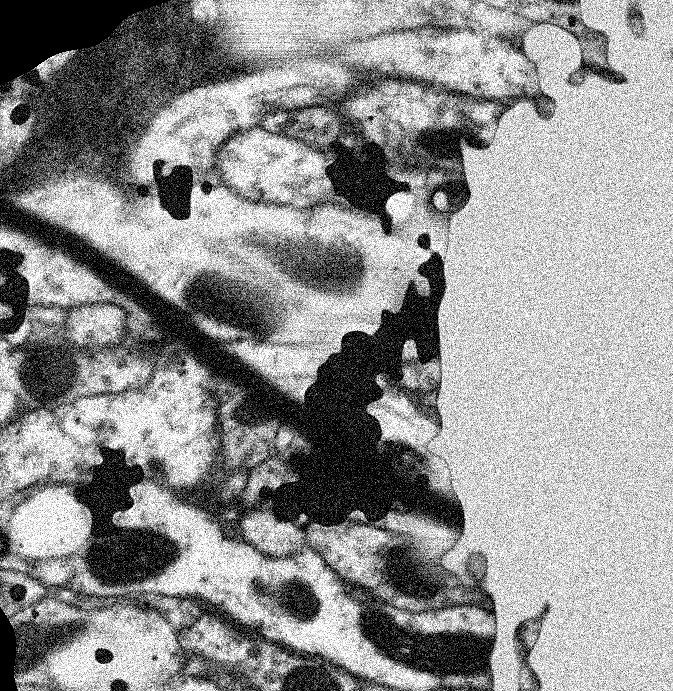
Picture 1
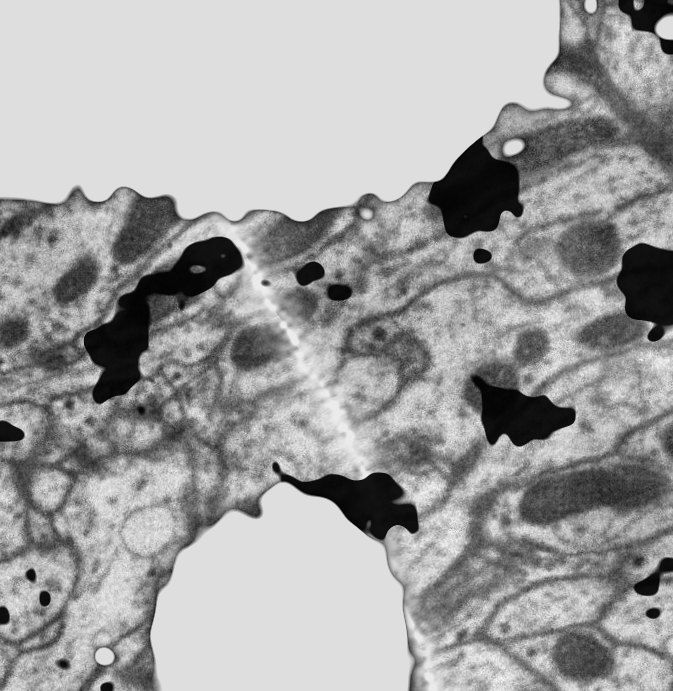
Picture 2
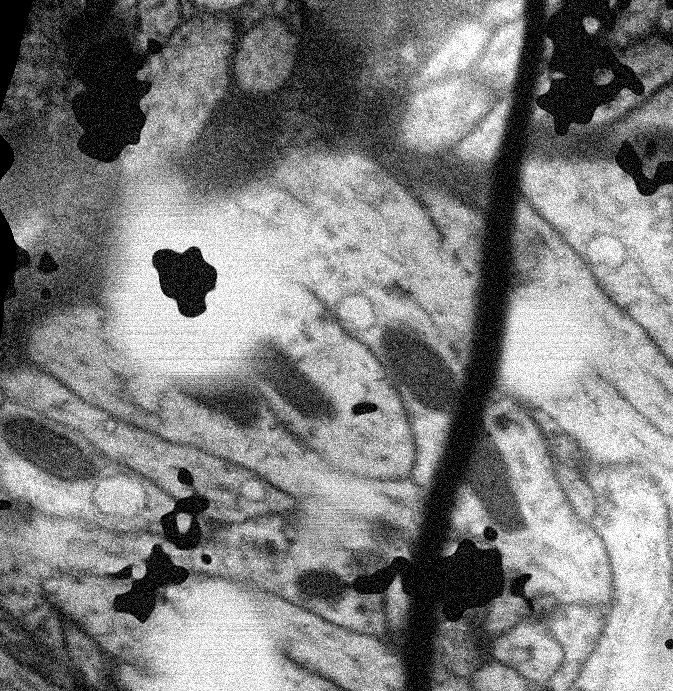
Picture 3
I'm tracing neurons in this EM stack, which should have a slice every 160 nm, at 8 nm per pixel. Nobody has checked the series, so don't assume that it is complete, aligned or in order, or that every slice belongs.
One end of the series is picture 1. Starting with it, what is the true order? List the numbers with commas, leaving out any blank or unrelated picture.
1, 2, 3

